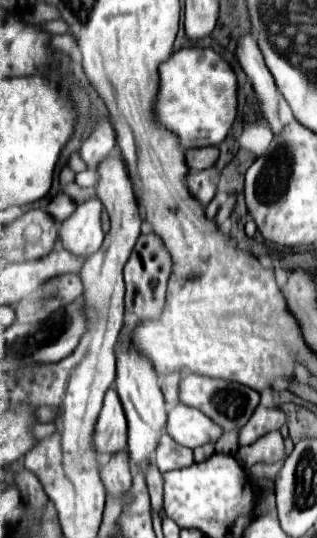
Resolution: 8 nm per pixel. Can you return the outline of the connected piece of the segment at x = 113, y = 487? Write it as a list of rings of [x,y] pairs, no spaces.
[[[125,452],[105,460],[105,464],[101,466],[101,482],[105,486],[107,496],[113,498],[123,498],[127,490],[131,490],[133,478],[129,470],[129,460],[125,460]]]

